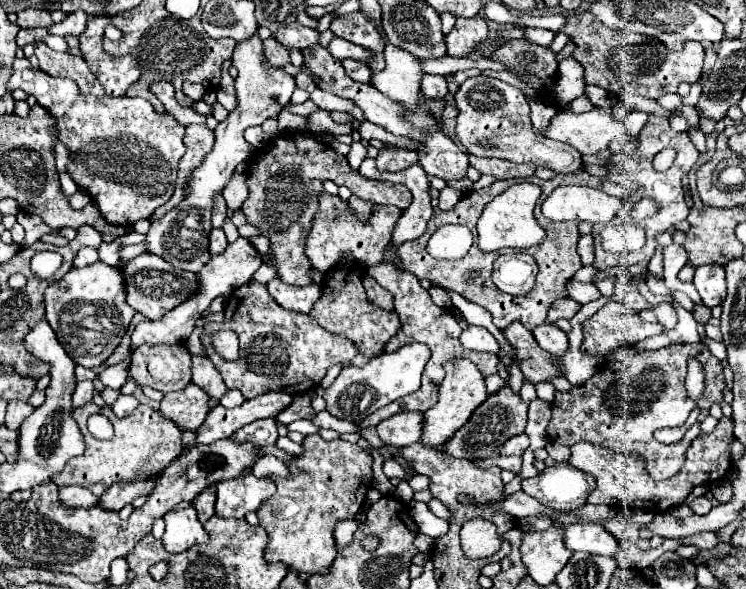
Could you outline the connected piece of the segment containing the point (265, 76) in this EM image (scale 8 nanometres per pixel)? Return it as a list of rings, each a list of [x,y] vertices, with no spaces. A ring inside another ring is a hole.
[[[257,34],[251,40],[235,46],[233,66],[239,70],[239,76],[235,80],[235,96],[237,96],[235,110],[215,128],[215,146],[203,158],[203,162],[191,172],[191,178],[183,188],[185,198],[163,218],[155,220],[145,238],[147,252],[157,256],[169,256],[171,262],[179,258],[179,264],[181,266],[189,264],[189,270],[193,272],[197,272],[197,268],[203,268],[211,260],[211,254],[207,250],[207,238],[211,232],[211,214],[215,196],[223,192],[235,168],[247,158],[251,158],[255,152],[255,148],[243,138],[245,128],[261,125],[267,118],[277,116],[297,88],[293,76],[285,74],[281,68],[269,66],[269,62],[265,60],[263,44]]]

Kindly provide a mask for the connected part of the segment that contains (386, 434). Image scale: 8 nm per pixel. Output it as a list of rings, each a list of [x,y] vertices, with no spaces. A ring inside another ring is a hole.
[[[399,412],[377,426],[381,440],[389,448],[403,448],[419,442],[423,434],[423,414],[421,412]]]

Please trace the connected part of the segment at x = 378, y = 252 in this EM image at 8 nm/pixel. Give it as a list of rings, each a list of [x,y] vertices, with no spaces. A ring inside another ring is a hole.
[[[323,192],[319,196],[319,210],[315,214],[313,228],[307,238],[307,258],[311,260],[313,268],[319,272],[331,270],[331,266],[345,262],[347,256],[351,256],[365,268],[371,268],[371,266],[383,262],[383,252],[391,240],[391,230],[401,214],[403,212],[397,206],[377,204],[371,212],[371,218],[359,222],[359,218],[355,218],[355,214],[351,214],[351,206],[347,200],[341,200],[339,196],[329,196]]]

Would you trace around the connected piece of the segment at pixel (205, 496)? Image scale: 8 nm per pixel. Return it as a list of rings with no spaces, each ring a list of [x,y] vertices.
[[[207,488],[203,490],[203,494],[199,494],[197,502],[195,502],[195,510],[199,514],[201,522],[207,522],[213,514],[215,514],[215,488]]]

